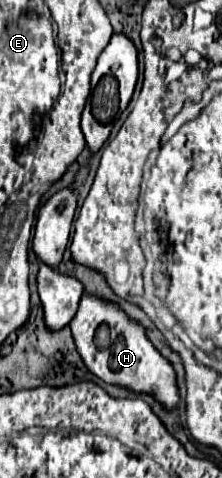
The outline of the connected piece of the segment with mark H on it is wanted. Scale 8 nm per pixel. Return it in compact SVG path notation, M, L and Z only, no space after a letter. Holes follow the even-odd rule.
M83 294L79 302L79 310L69 322L69 326L73 330L77 350L85 366L89 368L89 372L93 372L95 376L99 376L109 384L129 386L135 392L151 392L151 388L155 388L159 402L169 410L175 408L179 400L179 388L177 388L177 374L173 364L147 338L147 330L143 328L143 324L137 320L131 320L119 304L99 298L95 294ZM101 322L107 322L111 328L111 344L105 350L99 350L93 342L95 328Z

